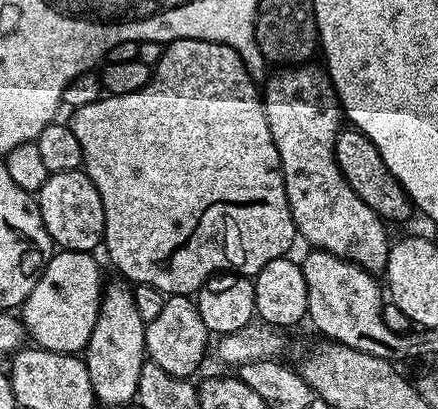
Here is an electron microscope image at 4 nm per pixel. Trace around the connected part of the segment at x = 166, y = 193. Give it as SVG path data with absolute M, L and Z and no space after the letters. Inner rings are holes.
M191 38L167 42L162 58L157 66L153 67L150 82L144 84L144 88L127 94L104 96L92 104L84 104L84 108L73 111L69 116L71 118L68 118L68 125L72 132L76 132L76 140L80 140L82 164L86 175L92 180L92 184L96 184L96 192L100 192L100 200L104 204L104 251L106 250L111 264L123 274L121 277L127 283L151 286L167 296L190 296L206 283L207 278L219 272L253 276L260 272L260 268L264 268L264 264L287 257L291 253L290 245L293 244L294 238L296 239L294 217L286 195L286 181L282 175L280 156L276 152L276 144L268 128L264 98L260 93L259 83L254 81L248 68L244 68L244 60L240 60L240 56L232 48L219 42Z

